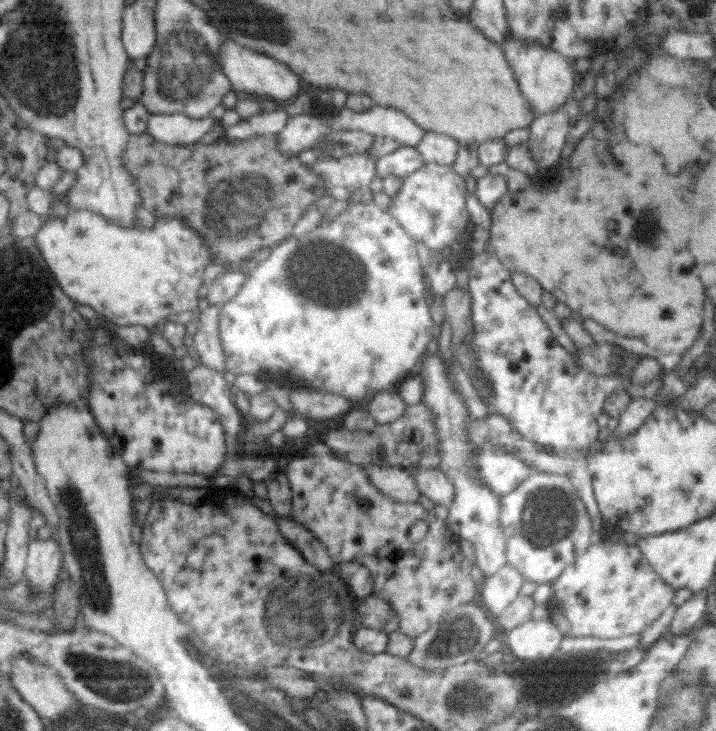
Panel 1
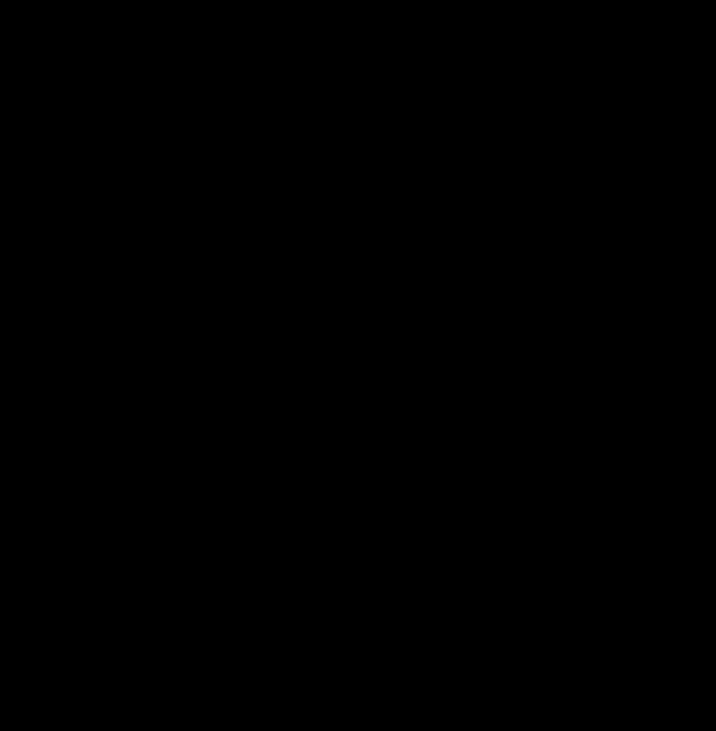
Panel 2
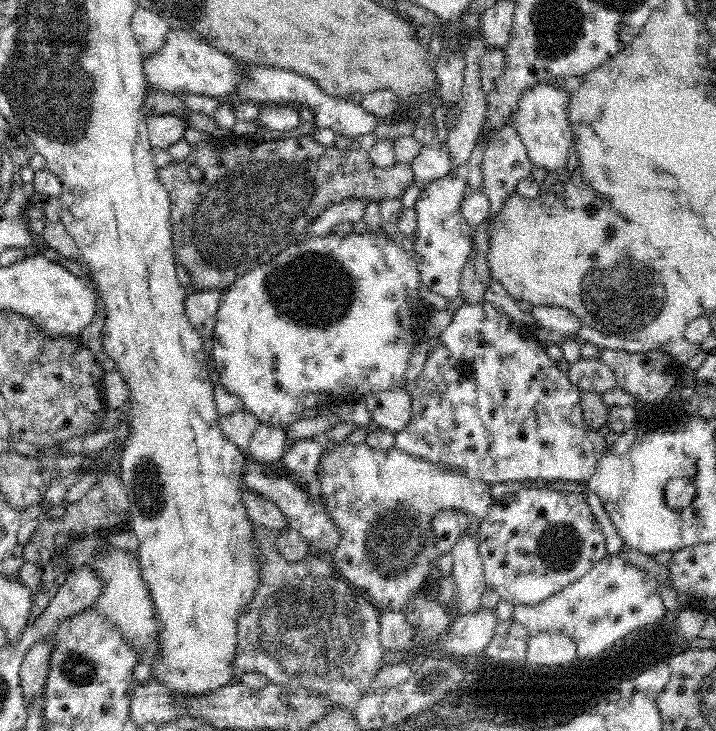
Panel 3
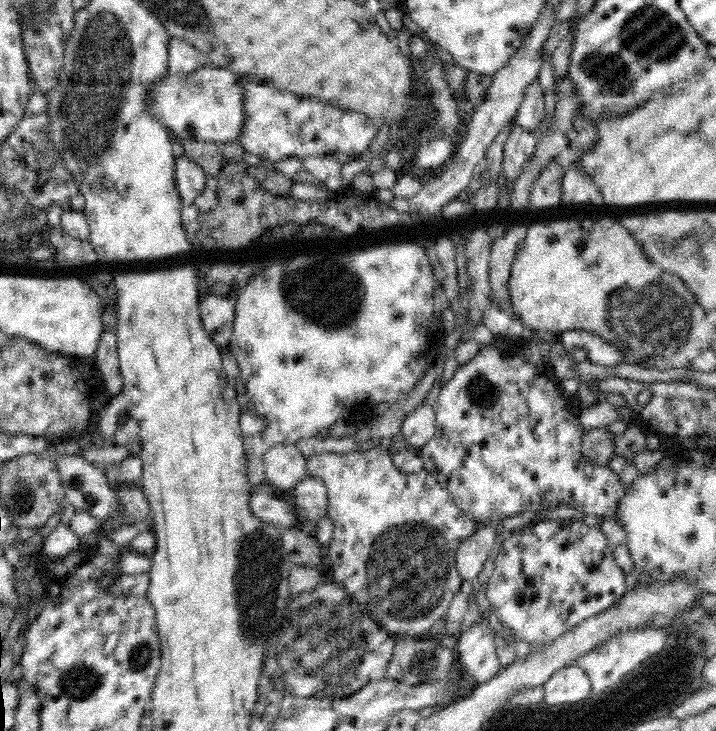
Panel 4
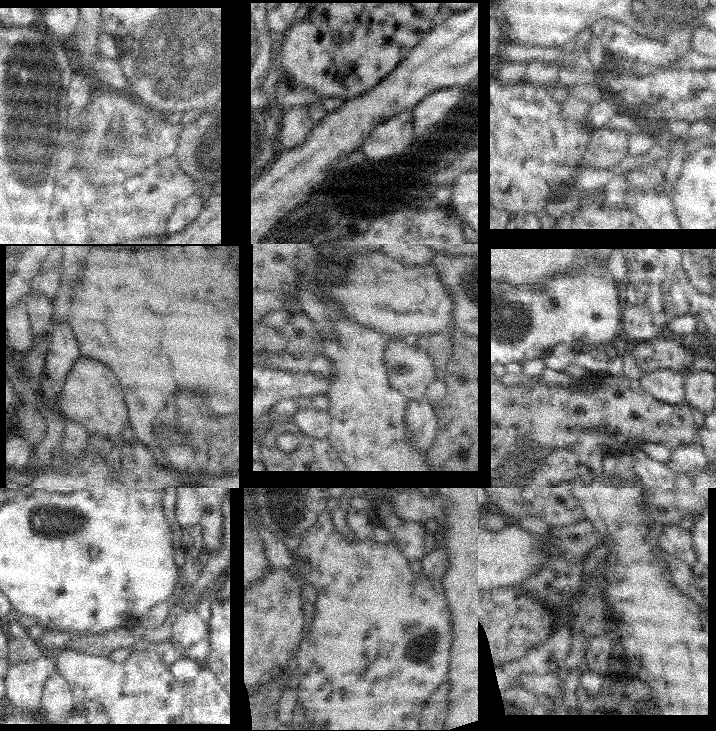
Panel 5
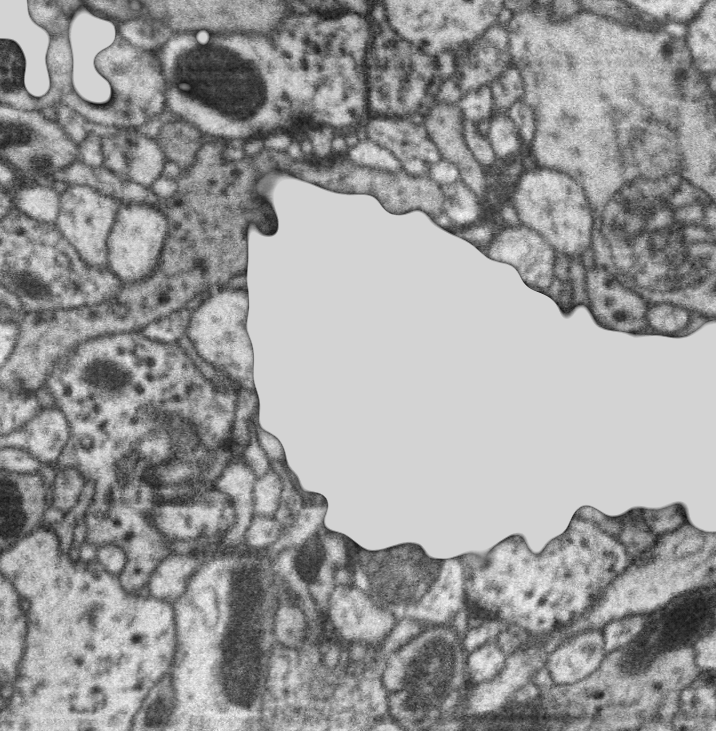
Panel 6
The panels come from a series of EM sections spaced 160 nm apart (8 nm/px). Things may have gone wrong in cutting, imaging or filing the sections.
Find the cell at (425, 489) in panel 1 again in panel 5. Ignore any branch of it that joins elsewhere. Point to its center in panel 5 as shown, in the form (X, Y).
(297, 125)

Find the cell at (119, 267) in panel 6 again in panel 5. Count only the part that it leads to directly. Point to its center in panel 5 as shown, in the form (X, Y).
(422, 420)

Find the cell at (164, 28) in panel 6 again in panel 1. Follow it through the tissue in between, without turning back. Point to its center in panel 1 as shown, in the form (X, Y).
(139, 25)

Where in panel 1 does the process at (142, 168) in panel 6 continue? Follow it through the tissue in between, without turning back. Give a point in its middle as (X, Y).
(181, 78)

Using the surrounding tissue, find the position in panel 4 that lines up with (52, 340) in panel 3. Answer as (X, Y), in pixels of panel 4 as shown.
(74, 337)

